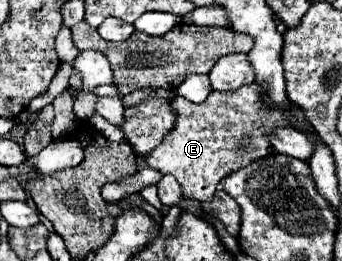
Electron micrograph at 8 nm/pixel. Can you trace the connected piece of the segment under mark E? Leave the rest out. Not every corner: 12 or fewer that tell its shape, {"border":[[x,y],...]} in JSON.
{"border":[[262,85],[174,97],[148,155],[190,199],[266,157],[288,119]]}

